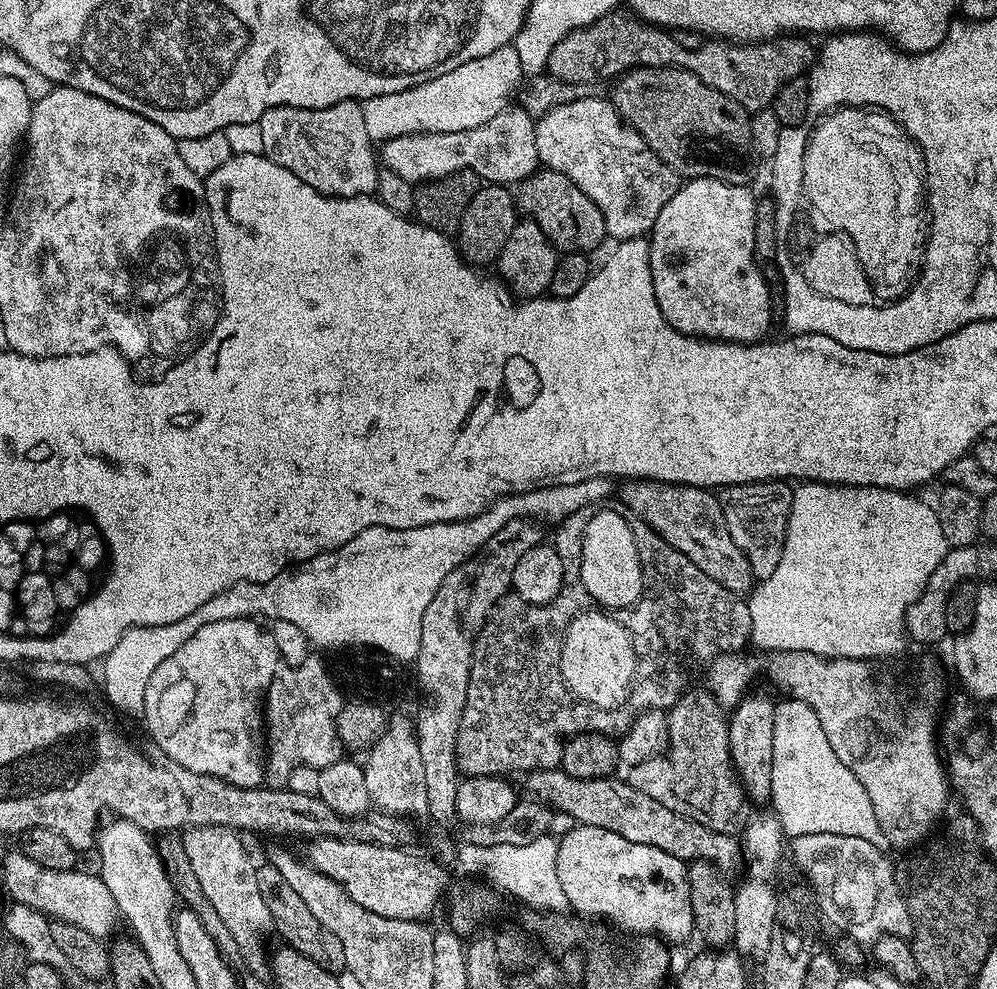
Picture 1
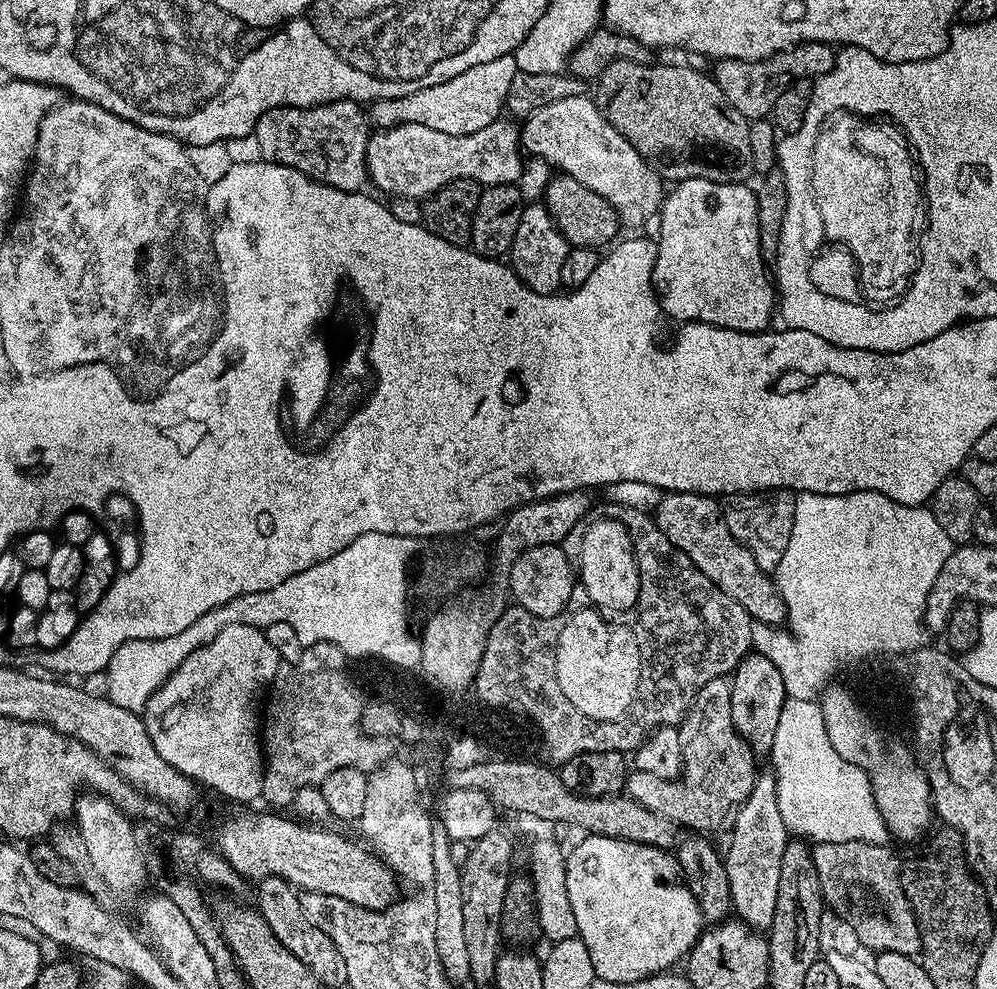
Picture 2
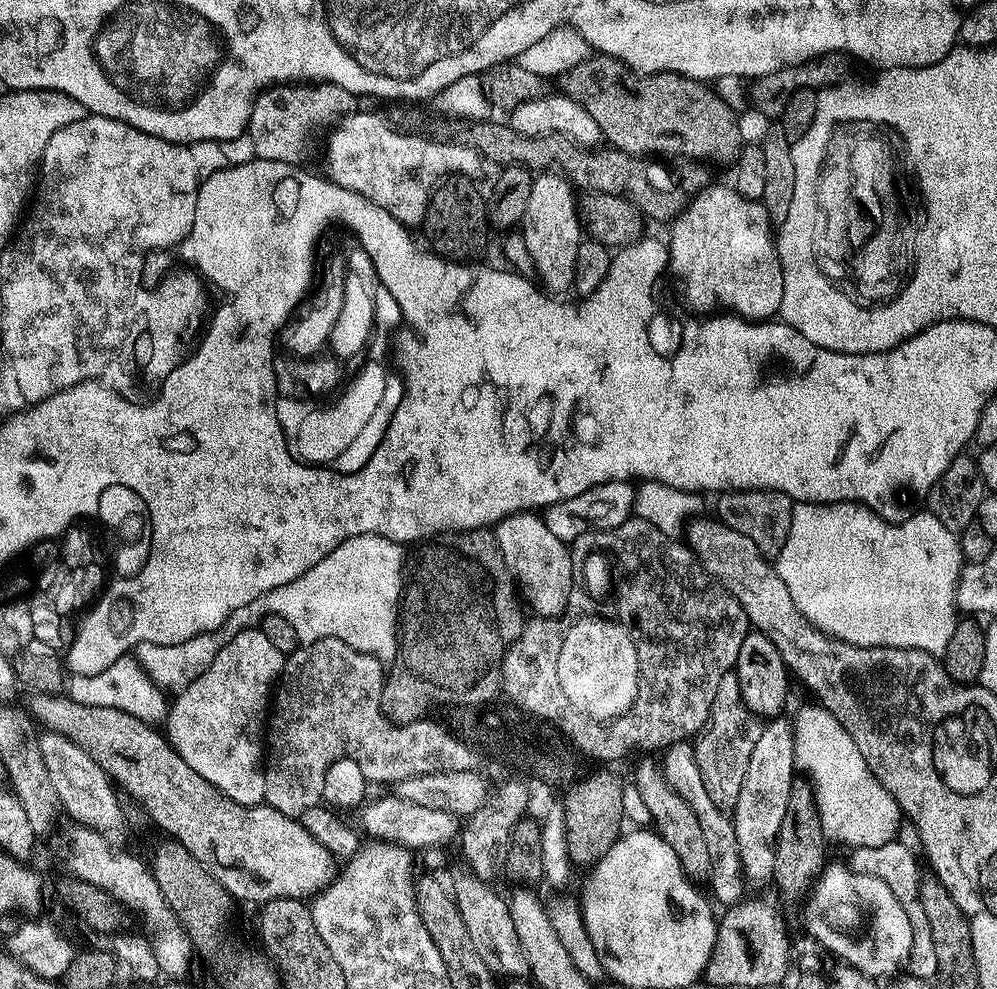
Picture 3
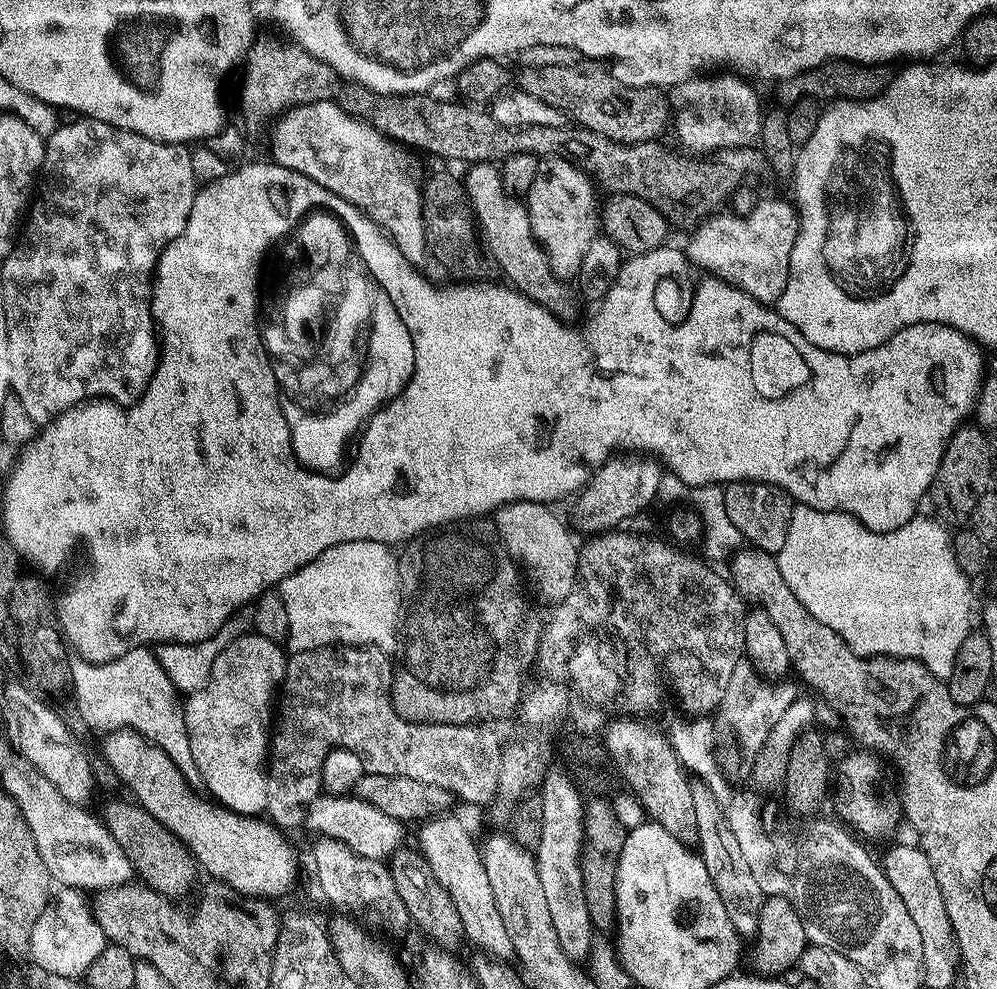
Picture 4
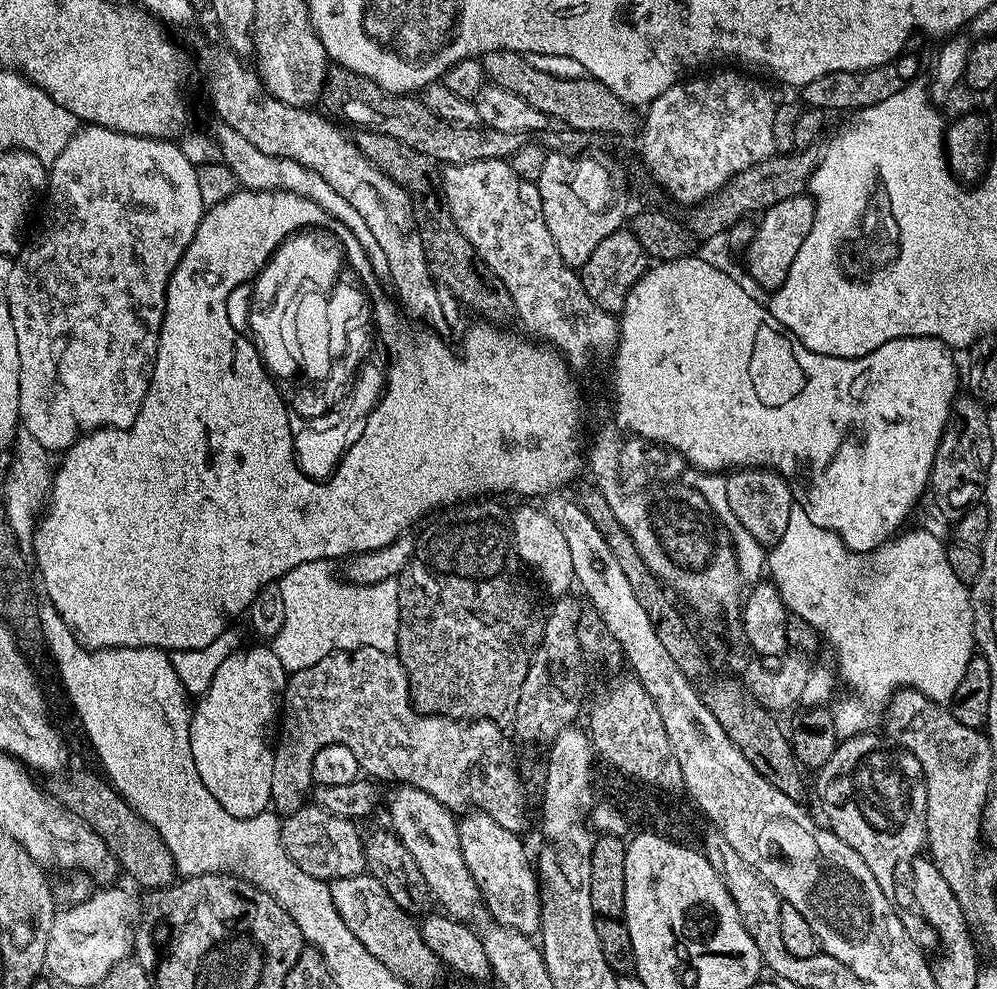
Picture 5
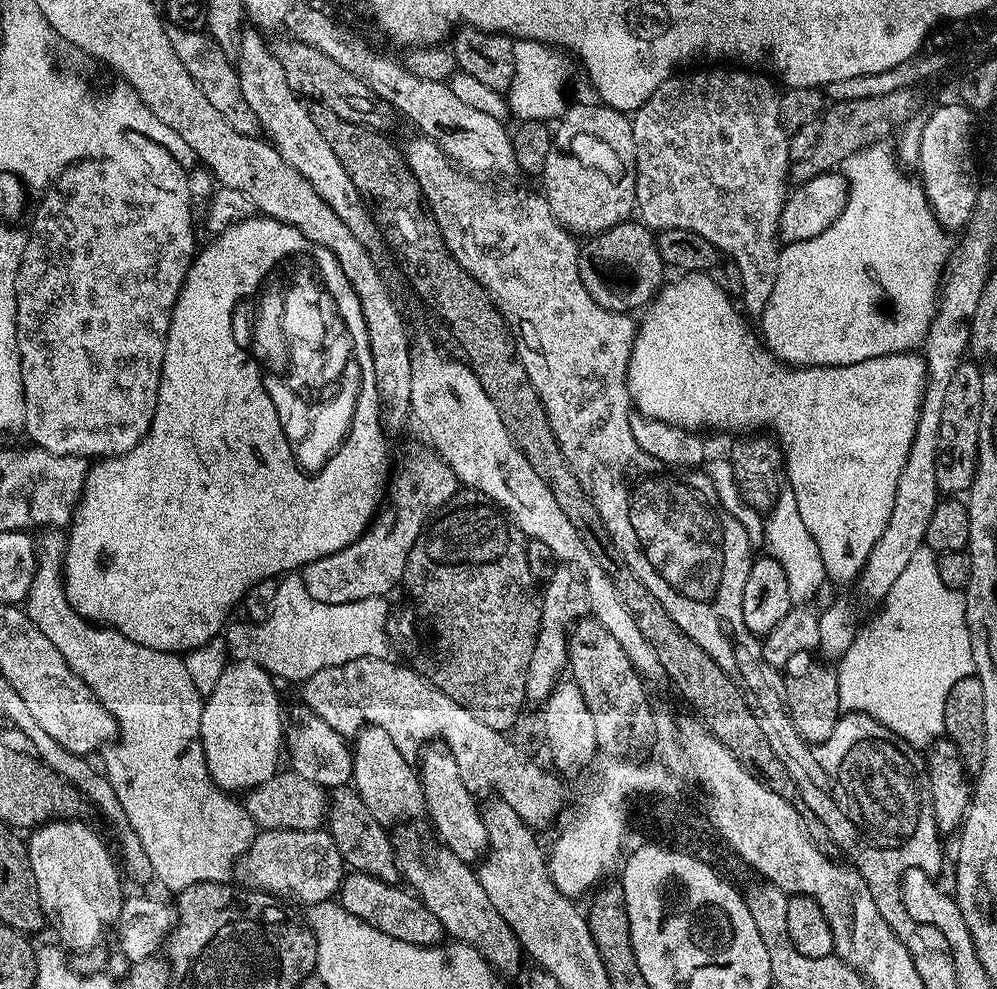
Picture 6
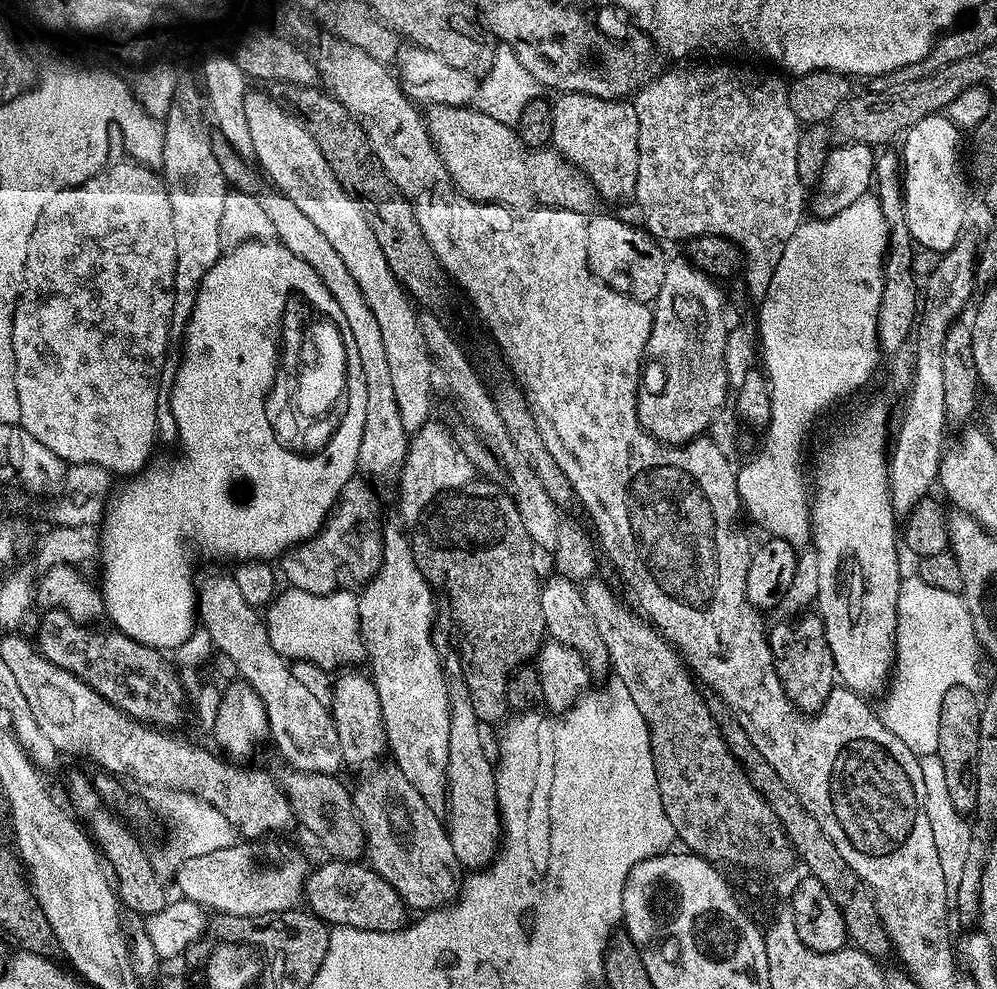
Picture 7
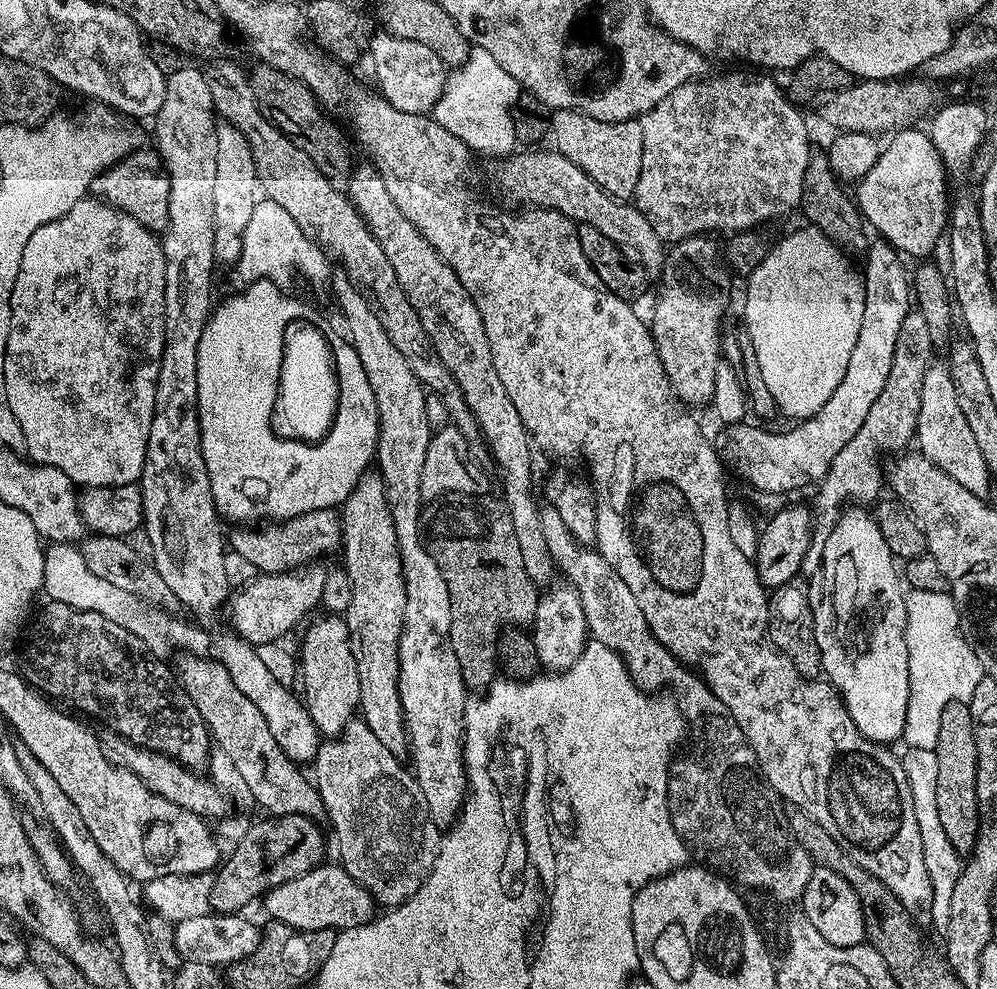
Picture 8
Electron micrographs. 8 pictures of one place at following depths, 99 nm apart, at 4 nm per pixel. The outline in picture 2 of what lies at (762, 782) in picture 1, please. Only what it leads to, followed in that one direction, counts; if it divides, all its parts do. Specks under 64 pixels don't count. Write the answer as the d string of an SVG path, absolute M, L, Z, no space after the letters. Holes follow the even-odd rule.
M753 651L737 665L730 680L732 685L730 714L736 732L750 746L753 756L767 757L774 746L774 733L778 730L778 718L782 715L786 703L782 674L778 674L778 666L774 666L770 658Z

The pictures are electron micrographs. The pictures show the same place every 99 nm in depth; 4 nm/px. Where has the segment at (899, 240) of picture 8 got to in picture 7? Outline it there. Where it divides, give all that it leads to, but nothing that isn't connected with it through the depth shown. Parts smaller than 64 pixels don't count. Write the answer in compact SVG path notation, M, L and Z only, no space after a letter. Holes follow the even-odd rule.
M937 114L922 118L922 122L908 129L902 137L902 177L905 200L905 220L908 223L908 234L921 248L929 248L935 254L948 252L961 239L964 219L968 216L968 184L965 169L960 169L960 152L956 147L960 144L961 129L949 120L947 115Z

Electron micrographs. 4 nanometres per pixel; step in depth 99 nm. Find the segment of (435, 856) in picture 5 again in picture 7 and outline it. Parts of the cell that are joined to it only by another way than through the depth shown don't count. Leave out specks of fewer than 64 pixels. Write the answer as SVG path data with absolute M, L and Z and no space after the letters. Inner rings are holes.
M348 670L336 684L336 697L330 700L330 711L336 722L338 746L342 750L342 761L352 768L364 768L377 763L376 756L385 755L388 740L384 736L384 720L378 702L378 690L367 675L360 670Z

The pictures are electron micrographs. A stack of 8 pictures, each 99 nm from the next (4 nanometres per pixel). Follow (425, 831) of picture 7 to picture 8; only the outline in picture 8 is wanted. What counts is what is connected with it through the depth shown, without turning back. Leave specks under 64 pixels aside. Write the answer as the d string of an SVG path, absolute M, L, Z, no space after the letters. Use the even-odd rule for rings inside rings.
M353 718L347 721L344 725L343 732L341 732L339 736L325 739L323 743L321 743L320 749L316 751L316 759L314 761L314 767L316 767L314 787L316 791L319 792L322 802L324 803L326 820L332 823L332 828L336 831L336 840L340 843L339 863L350 874L350 878L354 878L358 881L358 883L376 899L377 905L383 906L388 910L397 908L399 904L411 898L411 896L422 887L424 880L432 870L432 864L436 860L436 855L440 849L440 842L442 839L441 829L432 820L430 810L426 806L426 798L422 798L422 790L418 786L415 775L413 775L405 765L404 769L400 764L403 764L401 757L390 754L390 750L386 750L386 746L382 746L382 742L378 742L374 730L370 730L370 726L366 726L366 722L363 718Z

